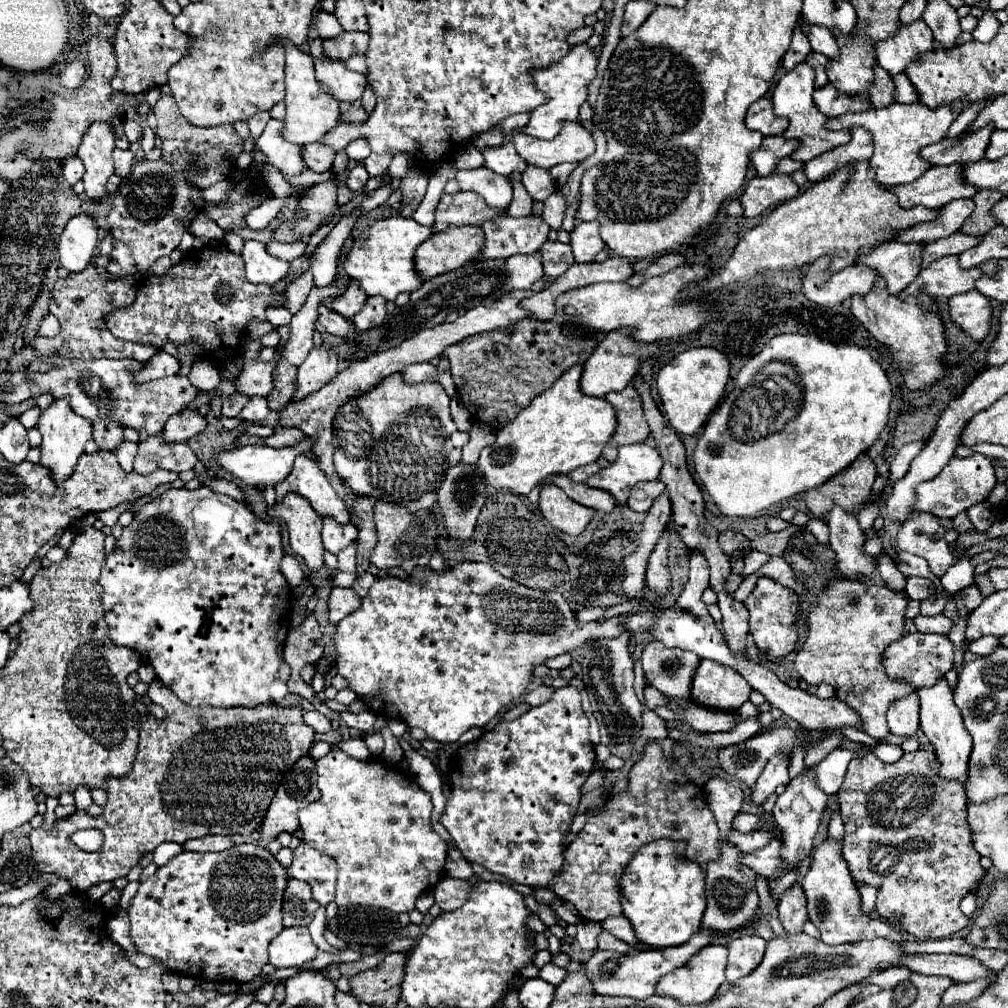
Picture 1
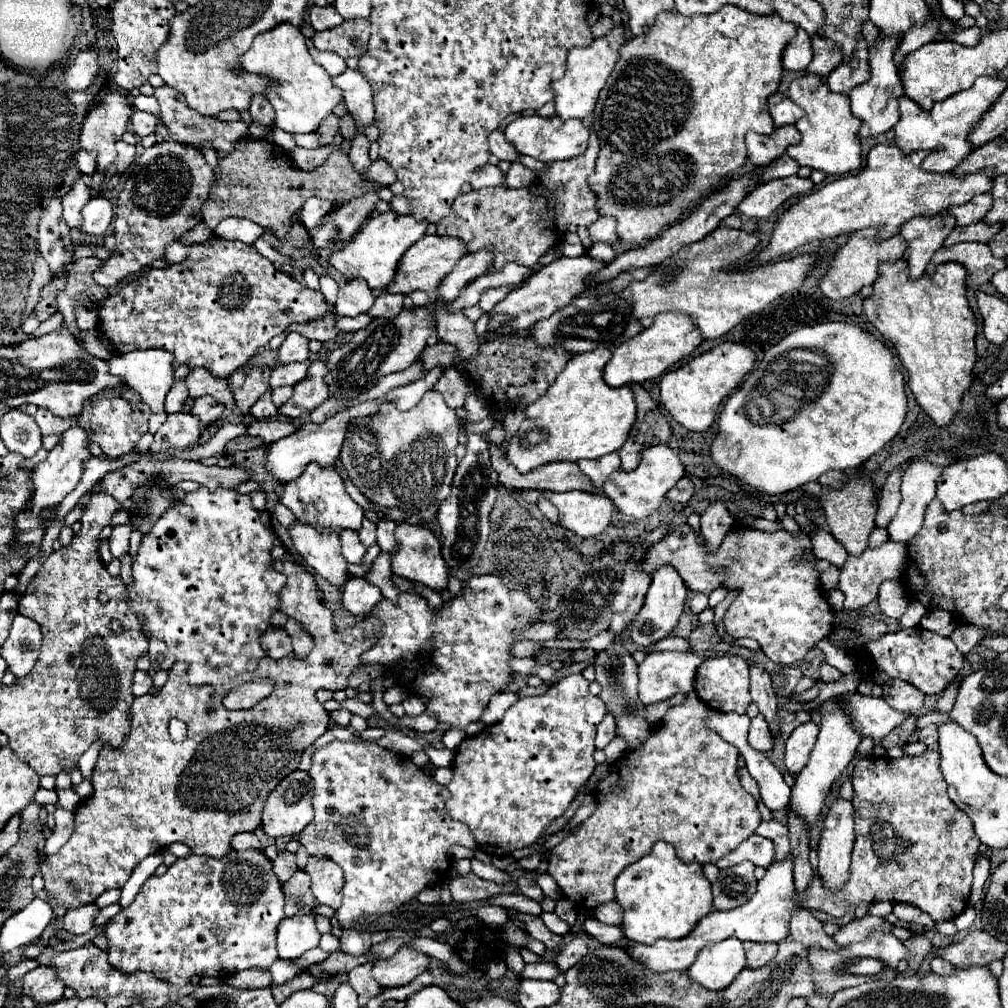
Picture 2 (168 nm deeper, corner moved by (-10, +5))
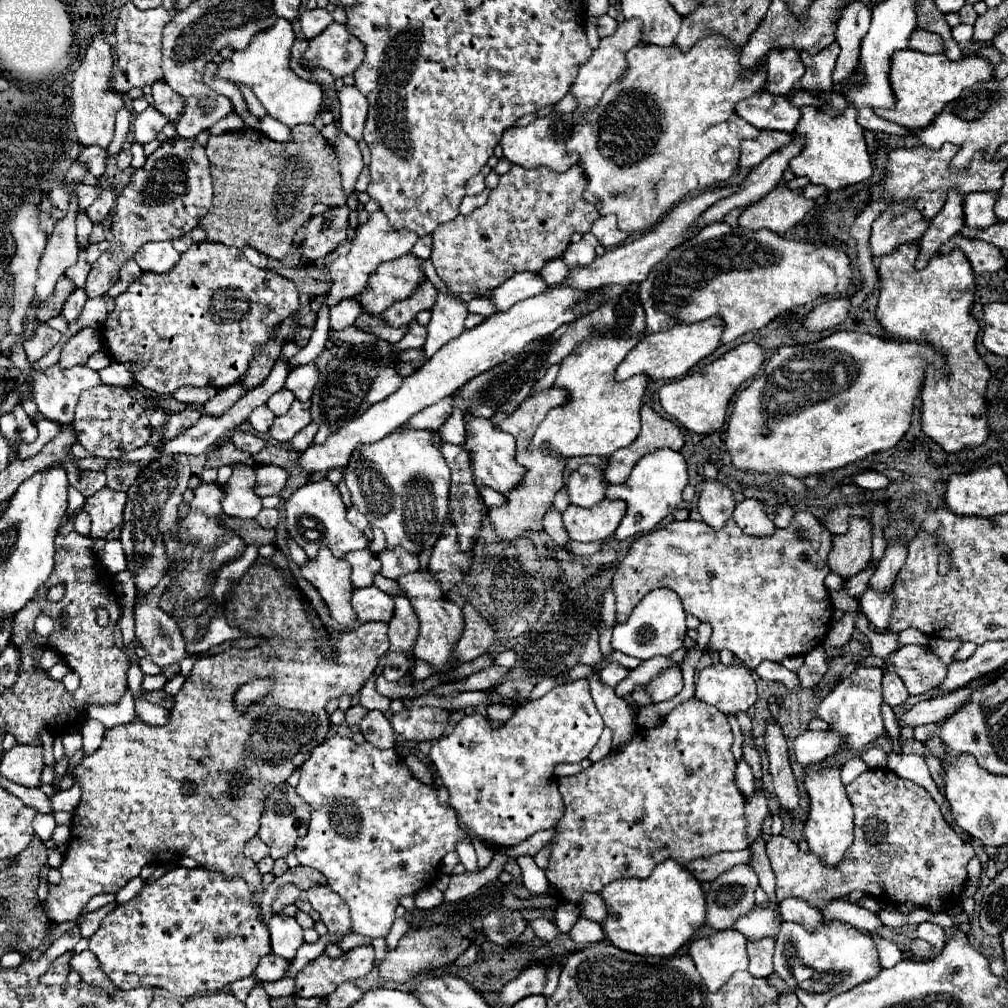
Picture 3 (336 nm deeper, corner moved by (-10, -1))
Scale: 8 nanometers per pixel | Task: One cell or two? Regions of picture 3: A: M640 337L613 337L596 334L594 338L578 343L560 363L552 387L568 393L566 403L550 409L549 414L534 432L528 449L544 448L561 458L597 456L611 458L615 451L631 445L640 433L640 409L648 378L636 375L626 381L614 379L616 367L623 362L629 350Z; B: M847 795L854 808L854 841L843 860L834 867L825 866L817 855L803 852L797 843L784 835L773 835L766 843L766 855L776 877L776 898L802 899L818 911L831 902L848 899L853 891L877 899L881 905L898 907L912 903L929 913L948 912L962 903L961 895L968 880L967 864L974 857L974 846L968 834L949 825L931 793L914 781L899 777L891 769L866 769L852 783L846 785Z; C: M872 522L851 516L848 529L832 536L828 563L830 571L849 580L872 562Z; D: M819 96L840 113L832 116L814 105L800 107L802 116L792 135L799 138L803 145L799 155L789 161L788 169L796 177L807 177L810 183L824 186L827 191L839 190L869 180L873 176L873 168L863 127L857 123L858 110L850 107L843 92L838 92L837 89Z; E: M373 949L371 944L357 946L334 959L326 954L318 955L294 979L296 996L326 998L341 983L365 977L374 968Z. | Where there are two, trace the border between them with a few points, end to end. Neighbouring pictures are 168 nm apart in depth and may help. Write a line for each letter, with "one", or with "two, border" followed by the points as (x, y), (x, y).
A: one
B: one
C: one
D: one
E: one

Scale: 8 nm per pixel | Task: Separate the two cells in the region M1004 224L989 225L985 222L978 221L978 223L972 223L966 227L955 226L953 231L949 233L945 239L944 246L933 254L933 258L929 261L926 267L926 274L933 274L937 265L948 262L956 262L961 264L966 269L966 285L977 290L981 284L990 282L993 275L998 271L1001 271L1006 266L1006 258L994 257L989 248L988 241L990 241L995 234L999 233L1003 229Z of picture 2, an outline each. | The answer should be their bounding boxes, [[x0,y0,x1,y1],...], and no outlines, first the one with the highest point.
[[944,220,1004,246],[926,242,1006,290]]

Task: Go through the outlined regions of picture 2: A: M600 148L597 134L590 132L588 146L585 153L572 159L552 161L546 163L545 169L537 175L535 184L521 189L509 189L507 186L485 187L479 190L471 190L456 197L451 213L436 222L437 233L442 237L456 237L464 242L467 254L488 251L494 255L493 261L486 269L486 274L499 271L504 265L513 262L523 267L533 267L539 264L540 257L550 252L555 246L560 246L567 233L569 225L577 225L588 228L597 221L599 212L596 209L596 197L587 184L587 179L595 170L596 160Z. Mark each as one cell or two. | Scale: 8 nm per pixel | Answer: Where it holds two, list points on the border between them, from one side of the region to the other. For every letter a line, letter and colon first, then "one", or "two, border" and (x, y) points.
A: one

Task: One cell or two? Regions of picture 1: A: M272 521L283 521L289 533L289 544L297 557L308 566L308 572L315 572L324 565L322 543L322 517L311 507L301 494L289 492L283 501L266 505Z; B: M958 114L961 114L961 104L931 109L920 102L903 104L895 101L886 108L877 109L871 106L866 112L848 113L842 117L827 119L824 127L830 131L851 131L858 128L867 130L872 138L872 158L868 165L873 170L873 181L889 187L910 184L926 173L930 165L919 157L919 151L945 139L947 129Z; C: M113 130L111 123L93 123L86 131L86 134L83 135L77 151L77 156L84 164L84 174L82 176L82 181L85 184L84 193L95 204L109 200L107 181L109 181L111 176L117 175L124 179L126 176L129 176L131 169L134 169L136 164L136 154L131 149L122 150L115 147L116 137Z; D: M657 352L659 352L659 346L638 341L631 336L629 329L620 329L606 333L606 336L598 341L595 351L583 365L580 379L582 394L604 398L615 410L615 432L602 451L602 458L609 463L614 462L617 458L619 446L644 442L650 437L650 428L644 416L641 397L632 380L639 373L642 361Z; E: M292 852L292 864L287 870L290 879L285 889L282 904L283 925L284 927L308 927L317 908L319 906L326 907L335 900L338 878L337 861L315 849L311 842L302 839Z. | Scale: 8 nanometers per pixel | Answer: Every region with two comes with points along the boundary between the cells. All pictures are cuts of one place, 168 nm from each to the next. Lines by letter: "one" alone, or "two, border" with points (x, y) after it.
A: one
B: one
C: two, border (115, 147), (111, 153), (115, 174)
D: two, border (631, 383), (629, 382), (620, 390), (609, 391), (603, 397)
E: two, border (290, 879), (305, 881), (310, 886), (312, 897), (320, 905)

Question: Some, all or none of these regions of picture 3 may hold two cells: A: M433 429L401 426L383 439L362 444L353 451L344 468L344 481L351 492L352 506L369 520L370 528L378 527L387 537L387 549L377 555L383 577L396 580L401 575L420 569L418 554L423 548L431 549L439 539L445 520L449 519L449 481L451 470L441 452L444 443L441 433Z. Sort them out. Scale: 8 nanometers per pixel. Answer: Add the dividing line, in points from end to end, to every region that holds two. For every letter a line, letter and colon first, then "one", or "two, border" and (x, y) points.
A: two, border (388, 549), (399, 545), (410, 553), (417, 555)

